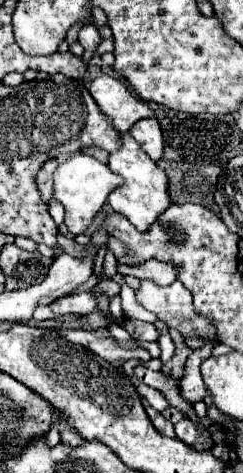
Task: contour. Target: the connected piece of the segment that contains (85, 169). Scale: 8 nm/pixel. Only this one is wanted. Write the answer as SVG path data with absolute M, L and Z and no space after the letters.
M75 153L69 161L61 163L55 171L55 193L53 197L59 199L65 207L65 223L73 235L81 235L87 231L95 215L101 211L101 207L107 203L107 197L113 189L119 189L123 185L121 175L113 173L107 165L97 161L95 157L89 157L83 153Z

